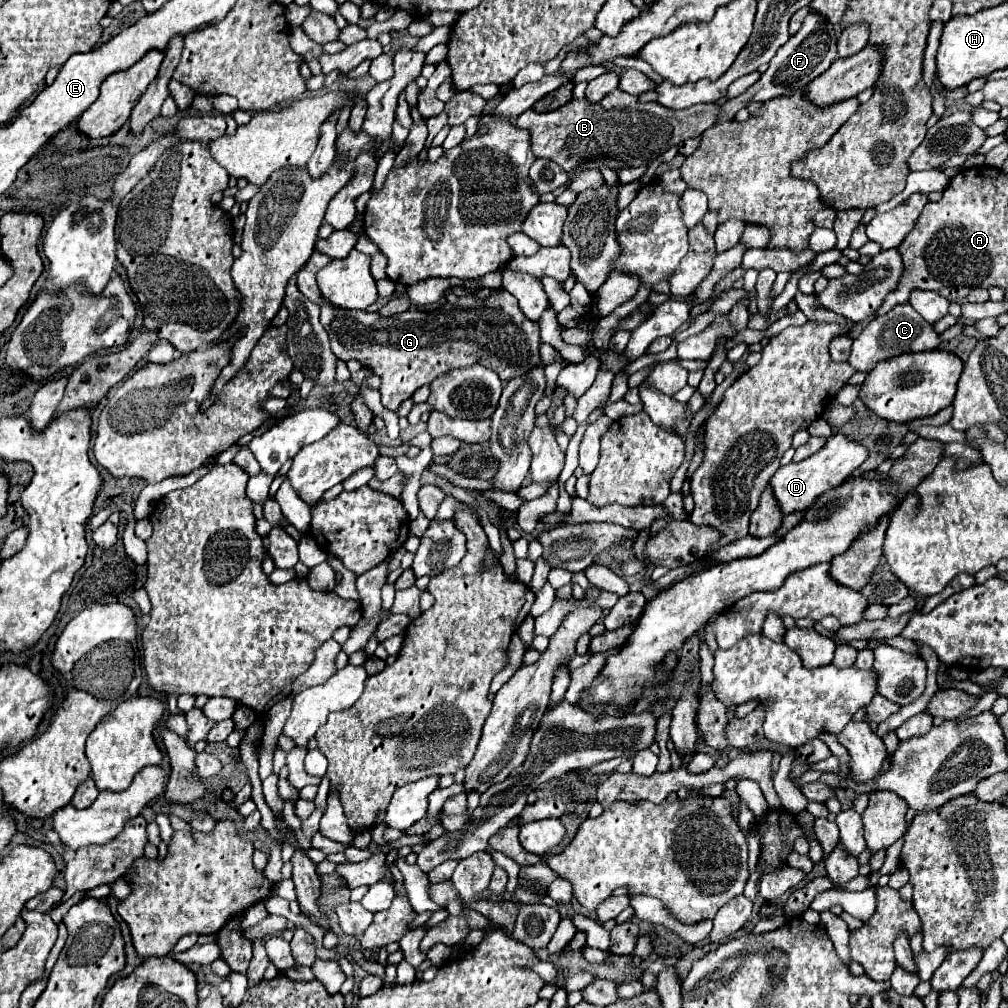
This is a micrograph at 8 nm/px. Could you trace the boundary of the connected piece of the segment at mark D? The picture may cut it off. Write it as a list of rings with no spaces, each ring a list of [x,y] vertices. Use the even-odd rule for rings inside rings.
[[[831,435],[815,455],[799,463],[789,463],[785,467],[779,467],[769,481],[769,487],[783,515],[795,511],[807,511],[819,495],[823,495],[833,487],[839,487],[865,459],[867,459],[867,451],[863,451],[859,443],[851,443],[849,439],[843,439],[843,435]]]

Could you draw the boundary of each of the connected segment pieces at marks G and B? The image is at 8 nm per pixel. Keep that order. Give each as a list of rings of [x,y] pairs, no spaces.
[[[315,251],[299,271],[297,287],[307,299],[321,305],[321,325],[329,333],[331,349],[337,359],[355,359],[363,367],[381,375],[381,403],[393,413],[397,413],[399,405],[421,385],[429,385],[433,379],[451,369],[479,363],[493,369],[501,381],[511,381],[543,363],[539,355],[539,325],[527,319],[519,311],[515,297],[503,289],[493,291],[487,299],[465,295],[453,305],[445,303],[433,311],[419,311],[417,307],[411,307],[393,317],[381,317],[379,313],[369,311],[343,311],[327,307],[319,299],[315,273],[329,261],[331,257]]]
[[[615,89],[599,103],[581,99],[569,101],[549,113],[535,113],[533,109],[525,111],[515,119],[515,127],[531,133],[531,149],[535,157],[551,159],[573,173],[577,167],[601,159],[617,159],[629,167],[649,165],[669,147],[679,145],[689,137],[699,137],[707,127],[715,125],[719,111],[721,107],[715,103],[673,111],[659,103],[639,103],[637,97]]]

